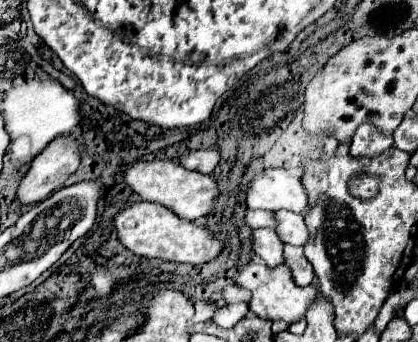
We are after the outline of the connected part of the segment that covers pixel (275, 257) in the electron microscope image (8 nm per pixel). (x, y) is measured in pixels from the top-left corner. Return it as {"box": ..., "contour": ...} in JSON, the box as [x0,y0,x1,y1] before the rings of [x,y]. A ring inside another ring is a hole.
{"box":[253,229,283,267],"contour":[[[253,229],[253,251],[261,257],[269,267],[283,265],[283,241],[275,229]]]}

